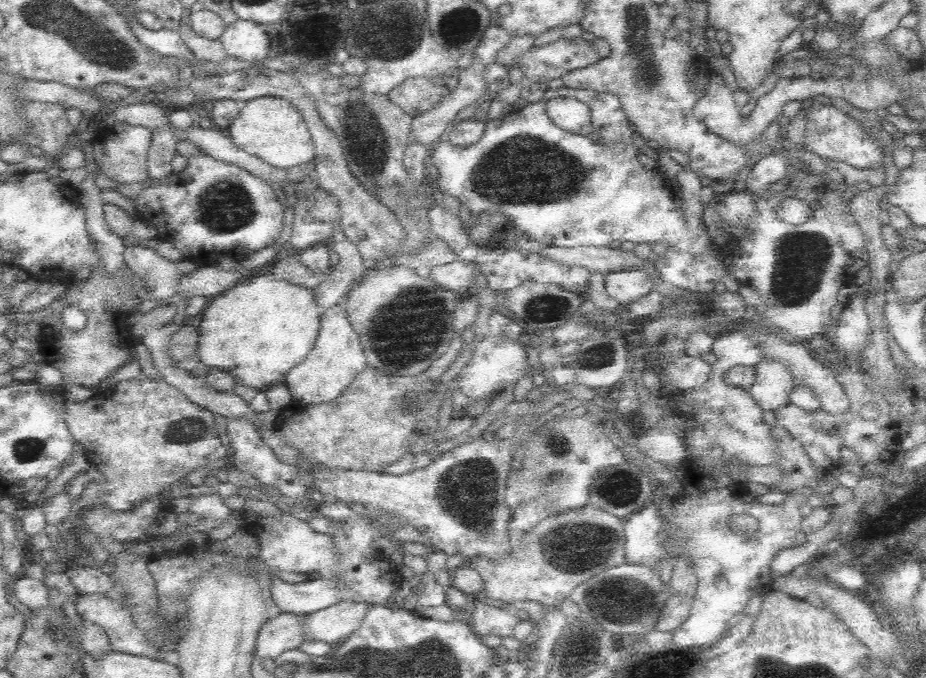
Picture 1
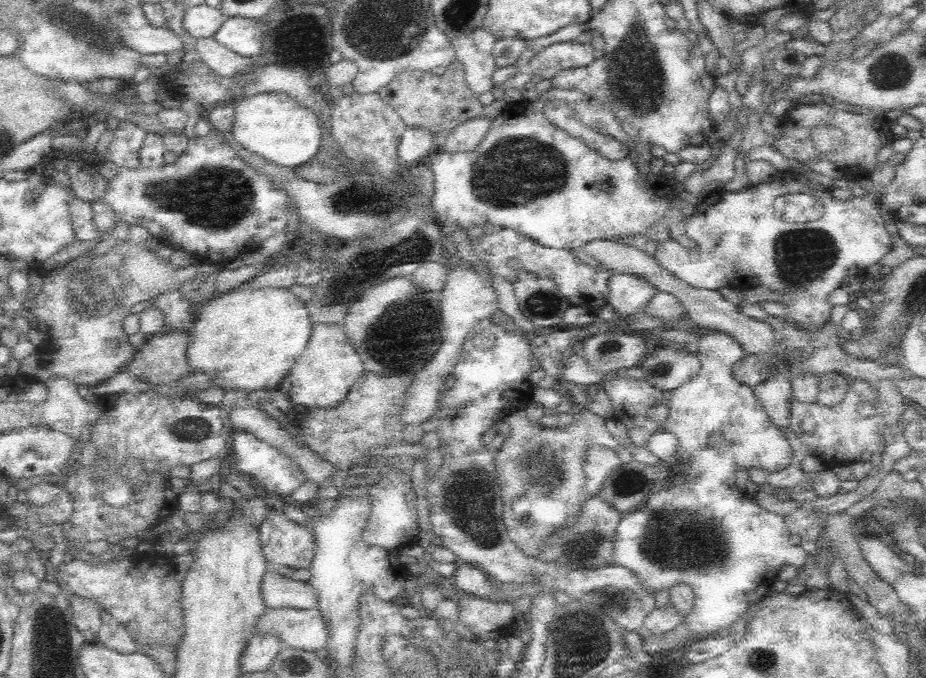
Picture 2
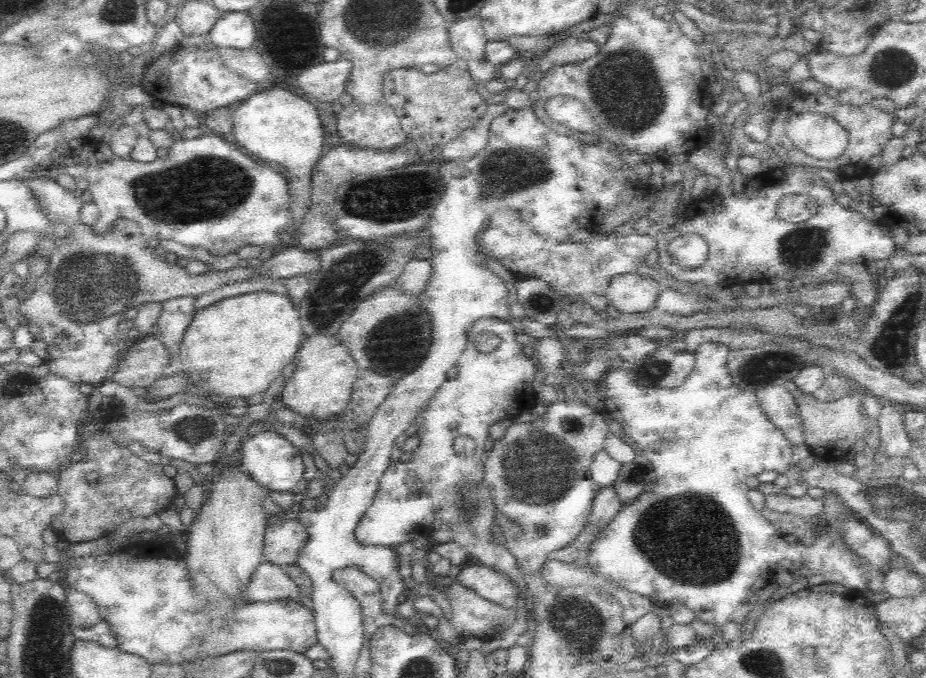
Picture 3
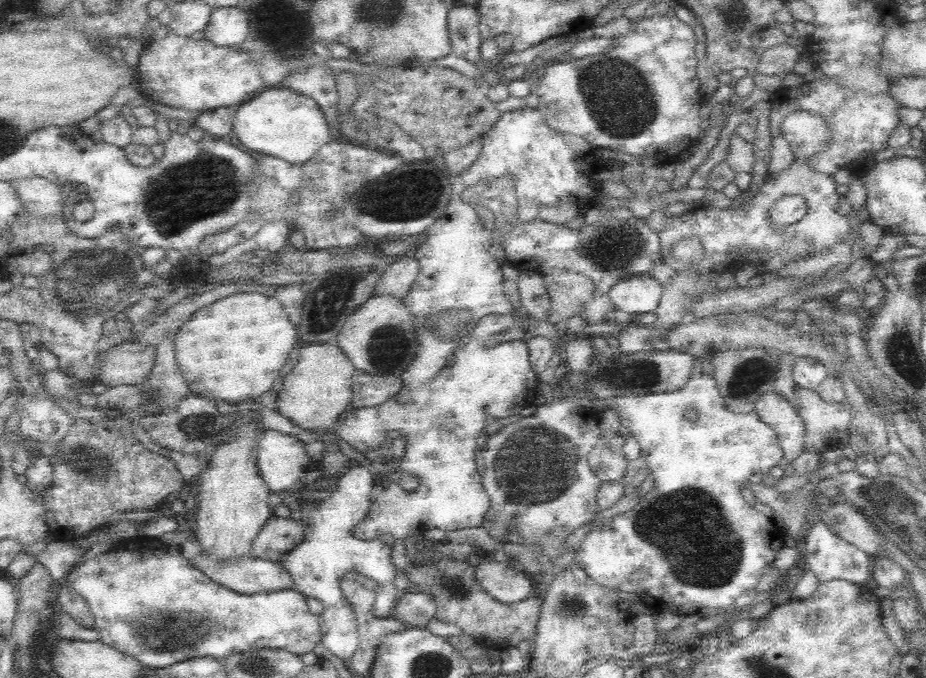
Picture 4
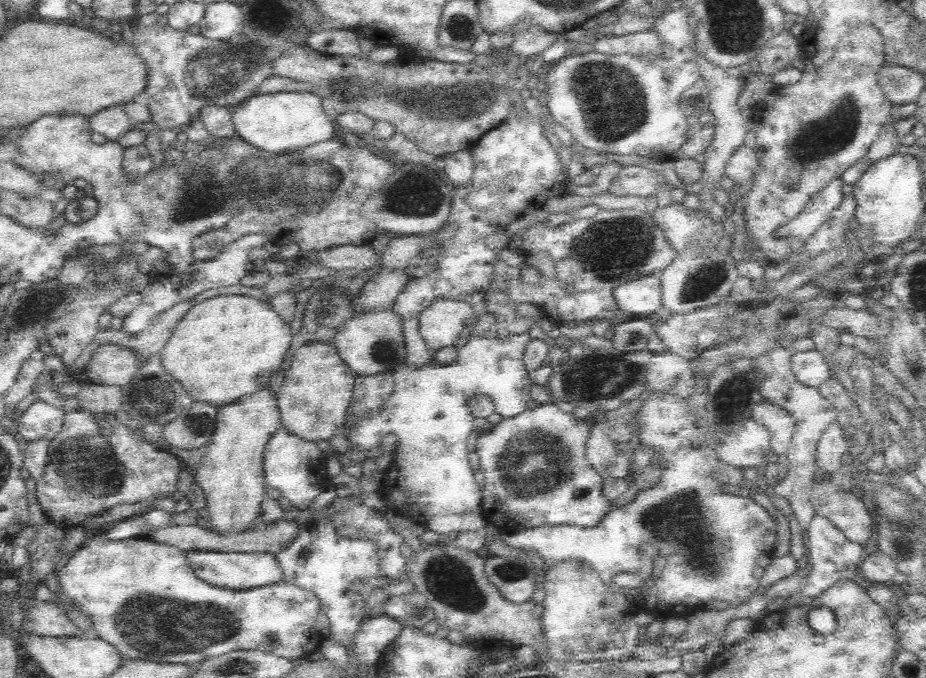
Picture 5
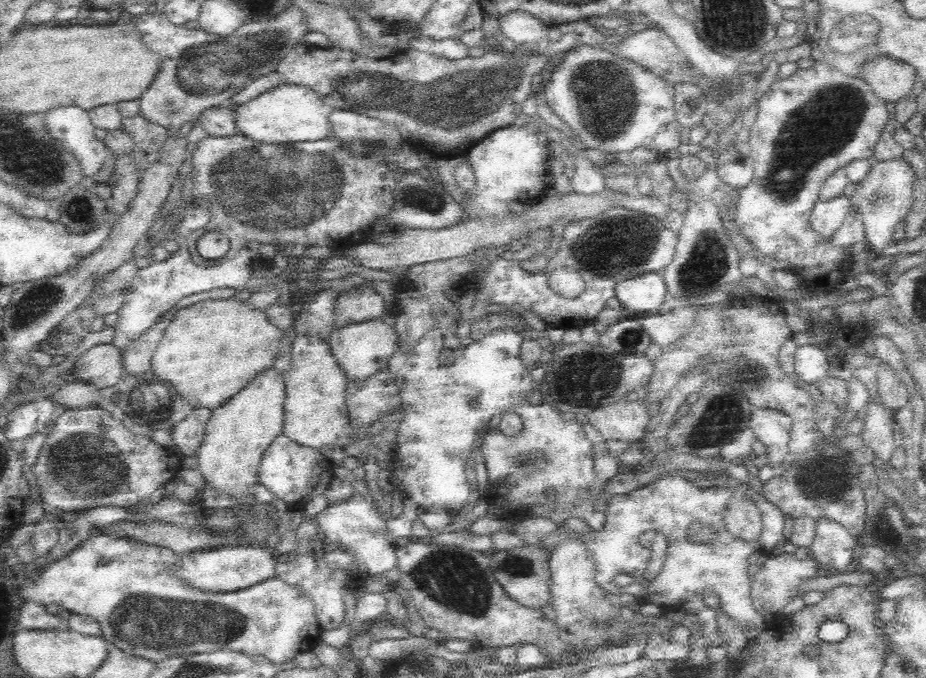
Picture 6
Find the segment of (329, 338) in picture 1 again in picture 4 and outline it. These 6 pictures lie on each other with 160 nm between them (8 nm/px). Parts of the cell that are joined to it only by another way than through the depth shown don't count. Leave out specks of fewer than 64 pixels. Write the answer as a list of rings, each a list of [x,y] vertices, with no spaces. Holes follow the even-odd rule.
[[[335,342],[324,344],[308,343],[301,348],[298,364],[292,368],[290,374],[286,374],[284,377],[284,386],[276,388],[276,392],[282,390],[282,394],[278,392],[276,401],[278,404],[276,404],[275,410],[280,415],[290,419],[296,426],[325,436],[325,434],[322,434],[322,430],[330,428],[338,420],[342,412],[346,410],[346,407],[352,404],[352,380],[356,372],[357,369]]]

